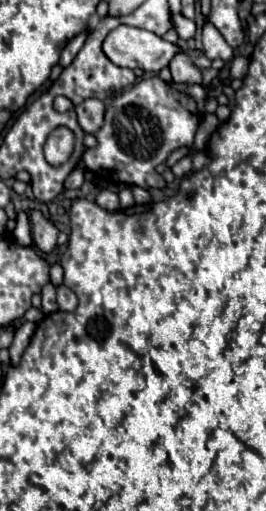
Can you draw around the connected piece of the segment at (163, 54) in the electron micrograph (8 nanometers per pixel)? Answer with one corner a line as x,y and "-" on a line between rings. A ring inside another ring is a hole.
120,25
106,35
102,51
118,67
140,67
144,71
158,73
160,69
168,67
170,59
180,49
174,43
168,43
150,31

